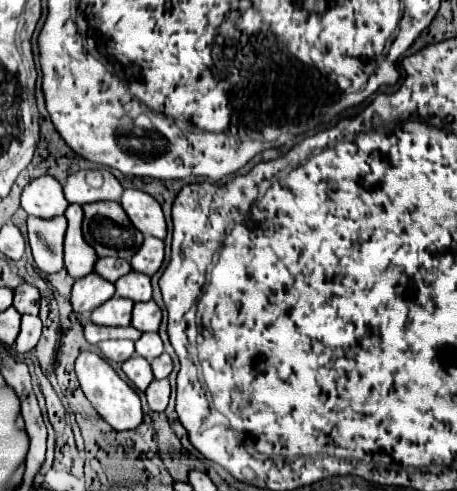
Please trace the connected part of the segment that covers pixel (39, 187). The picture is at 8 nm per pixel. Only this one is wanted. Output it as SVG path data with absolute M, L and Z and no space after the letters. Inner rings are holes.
M41 176L29 182L21 194L21 208L29 216L37 218L55 218L61 216L67 208L61 184L53 176Z

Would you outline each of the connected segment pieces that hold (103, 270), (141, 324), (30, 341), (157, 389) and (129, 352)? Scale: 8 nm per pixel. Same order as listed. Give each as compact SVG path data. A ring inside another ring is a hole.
M99 258L99 260L95 262L95 268L93 268L93 272L99 274L101 278L105 278L107 282L115 282L115 280L121 278L123 274L127 274L129 270L131 270L129 262L119 260L119 258L107 258L107 260Z
M153 300L135 304L131 318L133 328L137 328L139 332L157 332L159 324L161 324L161 310Z
M23 316L21 318L21 332L17 336L17 342L15 342L15 350L25 354L25 352L31 352L35 346L37 346L37 340L41 336L41 320L39 316Z
M163 378L163 380L153 380L149 384L149 388L145 390L147 394L147 404L153 412L165 412L167 408L167 402L169 402L169 394L171 394L171 388L169 388L169 380Z
M107 340L107 342L99 342L97 346L107 360L113 360L119 364L125 362L127 358L131 358L135 352L133 342L129 342L129 340Z

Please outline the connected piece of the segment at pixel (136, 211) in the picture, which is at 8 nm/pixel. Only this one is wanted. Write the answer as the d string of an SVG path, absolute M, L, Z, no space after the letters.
M125 190L121 198L121 206L125 214L129 216L131 224L145 236L155 236L155 238L165 238L167 234L167 224L161 212L161 206L155 198L141 190Z

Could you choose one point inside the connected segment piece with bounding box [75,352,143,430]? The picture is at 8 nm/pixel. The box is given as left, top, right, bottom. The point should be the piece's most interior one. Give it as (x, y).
(117, 403)

